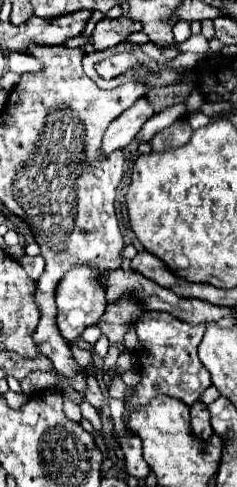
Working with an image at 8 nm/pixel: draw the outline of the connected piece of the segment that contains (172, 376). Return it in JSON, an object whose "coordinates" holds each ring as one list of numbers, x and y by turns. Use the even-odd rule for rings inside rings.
{"coordinates":[[146,312,136,322,136,334,142,340,144,348,138,352,138,362,140,362,140,368,142,368,142,382,138,386,134,386,136,396,132,398,132,404,142,406,142,404,148,404,148,400,152,400,154,396,166,394,166,396,180,398,180,400,184,400,184,404,192,406,200,398,200,394,212,384,204,364,200,364,200,358,198,358,198,344,202,340,204,328,202,328,202,332,198,332,198,326,190,326,188,322,172,316,170,312]]}

